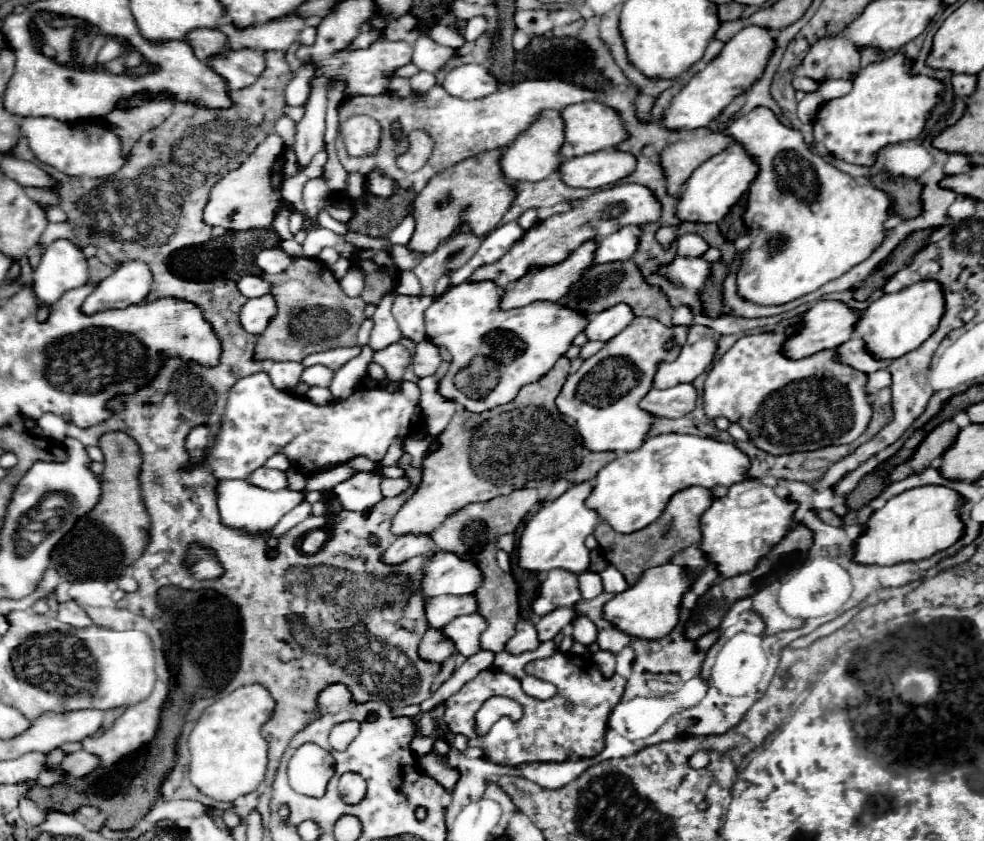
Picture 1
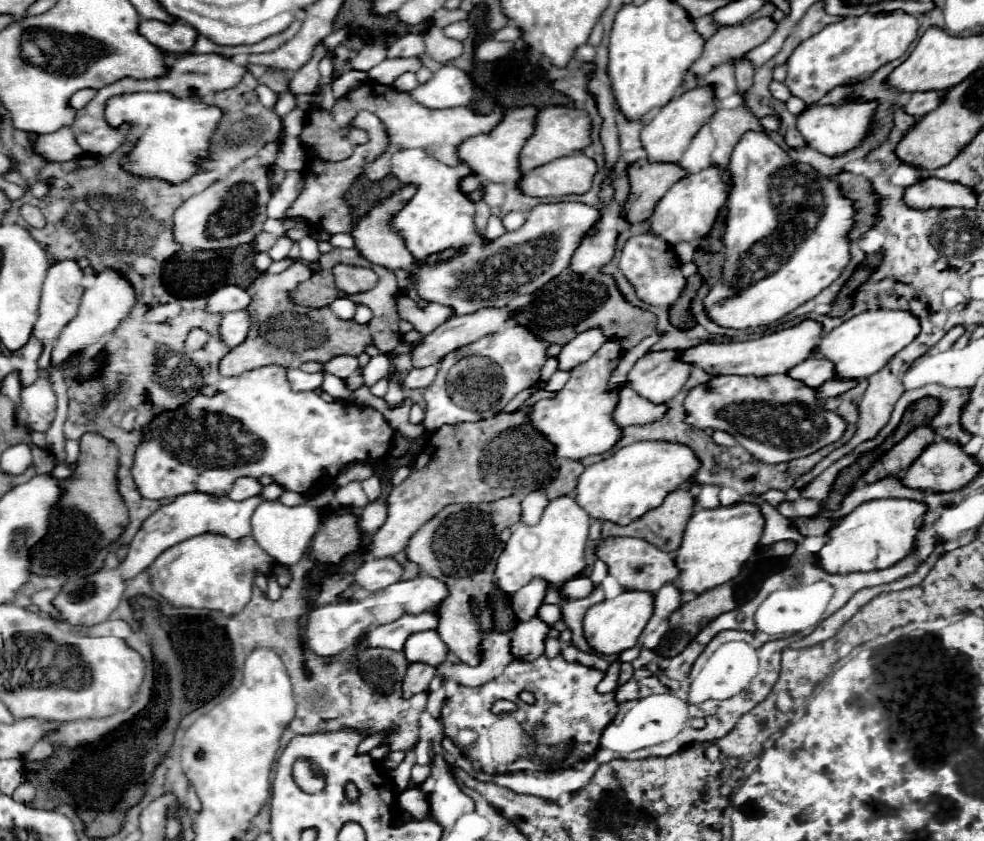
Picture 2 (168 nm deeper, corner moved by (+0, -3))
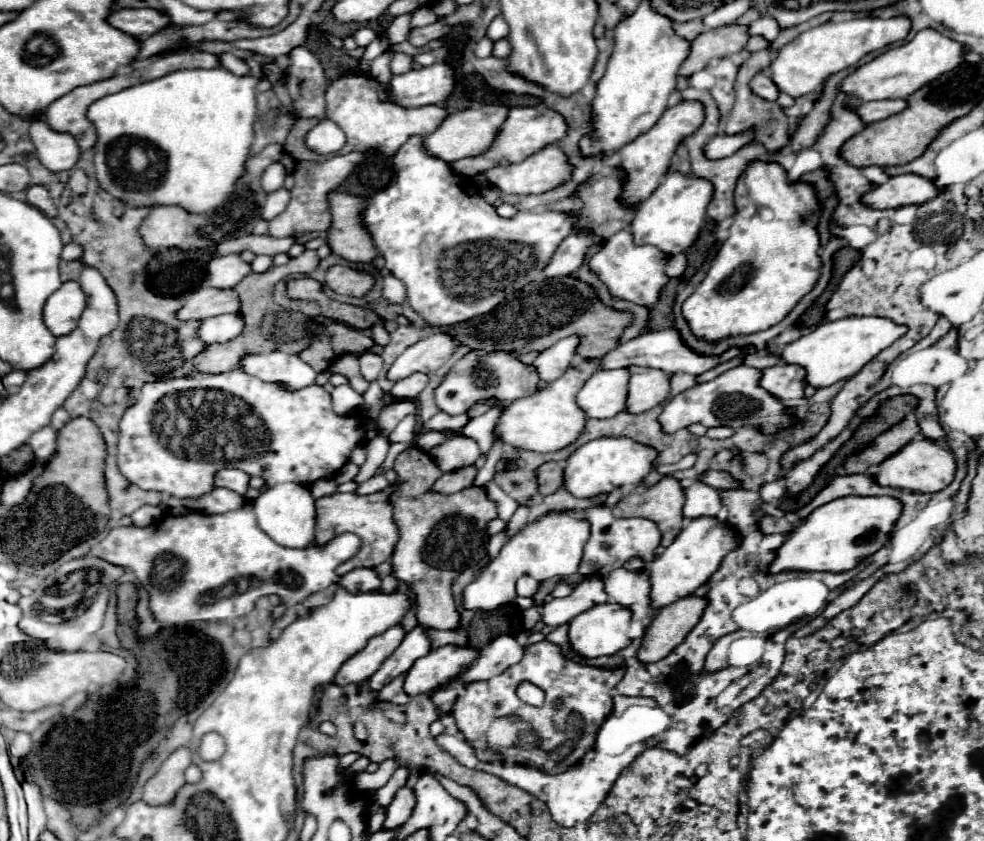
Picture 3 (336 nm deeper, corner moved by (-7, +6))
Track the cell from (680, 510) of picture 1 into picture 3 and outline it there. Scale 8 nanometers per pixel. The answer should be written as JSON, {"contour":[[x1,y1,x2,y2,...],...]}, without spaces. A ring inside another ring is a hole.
{"contour":[[666,476,658,484,650,486,648,490,624,496,612,508,612,514,616,518,648,518,648,520,652,520,660,528,660,532,662,532,662,548,666,548,666,546,670,546,674,542,674,538,684,528,684,514,682,514,684,502,686,502,686,496,684,496,684,488,680,486,680,482,676,478,672,478,672,476]]}

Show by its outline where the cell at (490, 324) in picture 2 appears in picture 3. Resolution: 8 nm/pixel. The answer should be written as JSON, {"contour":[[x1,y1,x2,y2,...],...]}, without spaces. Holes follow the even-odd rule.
{"contour":[[432,332,416,344,408,346,404,354,398,356,398,360,392,364,388,372,388,378,402,380,414,372,438,372,450,362,460,360,464,356,464,348,468,347,460,344,454,336,446,332]]}

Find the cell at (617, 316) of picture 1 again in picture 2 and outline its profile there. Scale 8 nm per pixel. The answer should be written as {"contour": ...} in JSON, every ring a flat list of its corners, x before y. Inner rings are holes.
{"contour":[[589,329,579,333,575,339,571,339,557,355,557,369,559,371,571,371,573,367,589,361,593,353,605,343,605,335,601,329]]}

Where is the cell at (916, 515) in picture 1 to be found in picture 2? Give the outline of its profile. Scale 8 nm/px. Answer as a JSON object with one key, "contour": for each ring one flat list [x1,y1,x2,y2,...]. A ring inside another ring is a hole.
{"contour":[[879,499,859,505,849,515,833,521,827,531,829,541,817,553,817,565,827,573,855,573,891,567,913,551,915,533,925,511,927,507,923,503,907,499]]}

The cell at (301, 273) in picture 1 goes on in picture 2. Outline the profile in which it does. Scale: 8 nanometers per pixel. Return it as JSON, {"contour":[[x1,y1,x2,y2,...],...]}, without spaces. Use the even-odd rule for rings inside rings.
{"contour":[[293,263,279,275,259,275,247,293,251,295,249,311,249,335,247,339,231,349,219,361,219,375,233,377,263,365,283,365,301,367,305,361,325,363,337,355,361,355,367,345,373,343,369,329,355,321,341,321,333,315,331,307,307,309,293,305,289,291,293,291,301,281,307,279,307,265]]}

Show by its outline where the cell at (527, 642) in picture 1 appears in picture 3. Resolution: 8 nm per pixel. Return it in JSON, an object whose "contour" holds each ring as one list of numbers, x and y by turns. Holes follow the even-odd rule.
{"contour":[[442,646,430,650,424,658,416,660,414,668,410,668,404,688,414,696,422,692,430,694,440,686,448,686,476,662,478,654,480,650,470,646]]}

